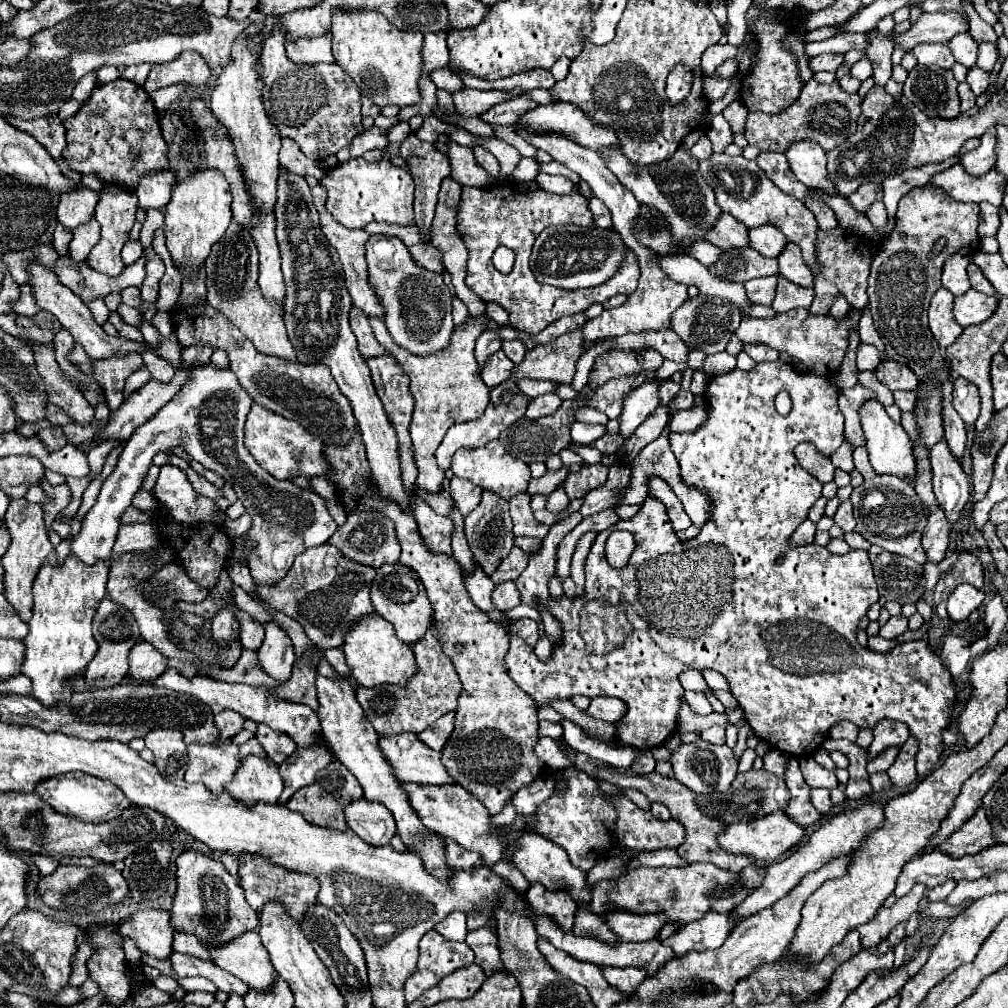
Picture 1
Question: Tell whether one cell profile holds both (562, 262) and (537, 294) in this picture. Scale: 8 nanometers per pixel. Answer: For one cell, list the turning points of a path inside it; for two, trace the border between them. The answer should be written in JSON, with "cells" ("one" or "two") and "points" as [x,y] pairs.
{"cells":"two","points":[[569,224],[551,225],[543,229],[535,239],[529,259],[534,273],[534,280],[545,285],[551,285],[551,287],[569,291],[594,287]]}

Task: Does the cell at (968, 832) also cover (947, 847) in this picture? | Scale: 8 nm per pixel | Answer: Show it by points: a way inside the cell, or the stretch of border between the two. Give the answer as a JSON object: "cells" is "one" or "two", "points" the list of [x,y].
{"cells":"one","points":[[961,845]]}

